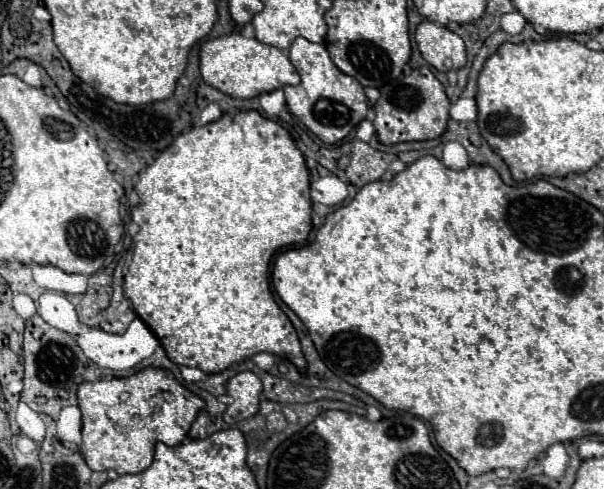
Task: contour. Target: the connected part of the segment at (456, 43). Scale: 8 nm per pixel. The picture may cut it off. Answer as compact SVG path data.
M422 21L416 27L414 39L422 57L436 71L446 73L452 69L460 69L466 63L466 49L462 37L434 21Z

